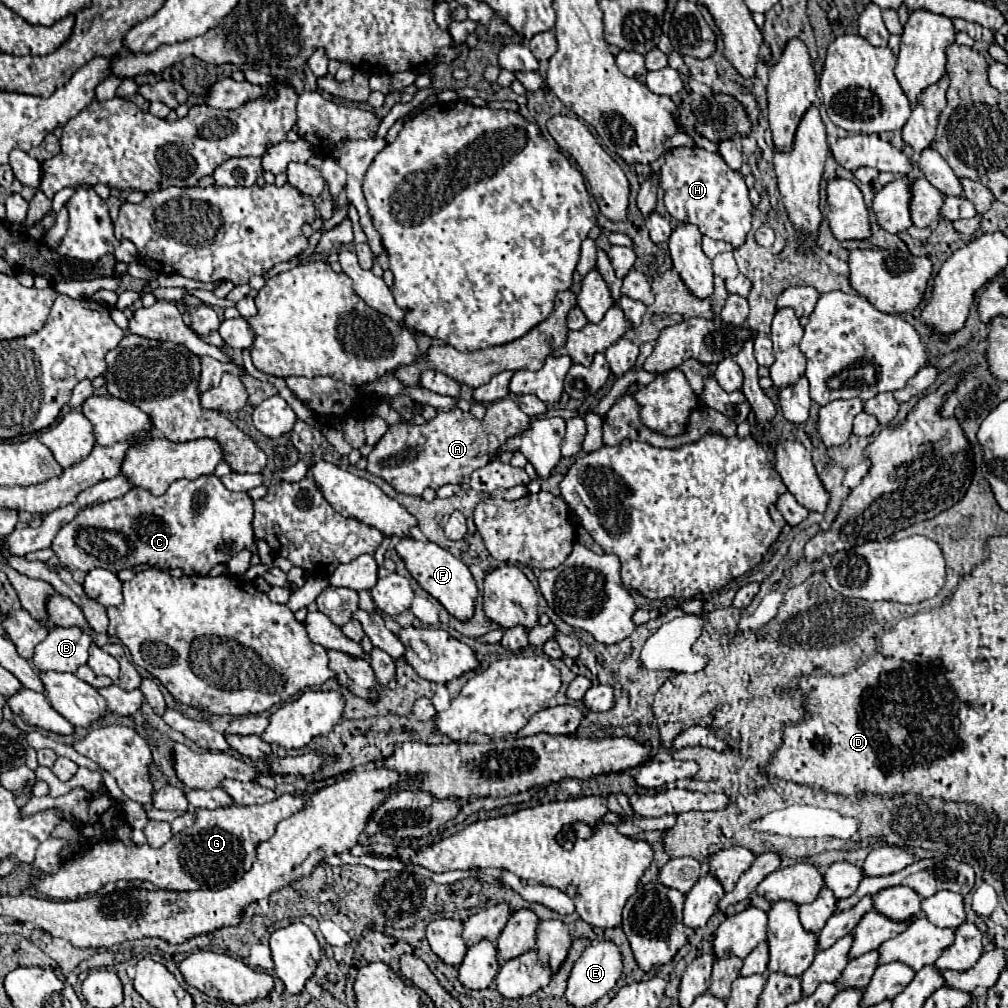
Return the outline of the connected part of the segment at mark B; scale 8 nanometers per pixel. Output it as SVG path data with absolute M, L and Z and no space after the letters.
M56 627L42 643L36 645L36 653L32 657L34 669L76 673L76 669L86 663L90 645L92 635L80 627Z

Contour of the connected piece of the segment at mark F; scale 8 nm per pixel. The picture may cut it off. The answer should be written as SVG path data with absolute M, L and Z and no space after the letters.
M402 537L396 545L396 551L402 557L410 575L420 583L420 587L424 591L428 591L434 599L438 599L450 615L454 615L456 619L462 619L462 621L468 621L472 617L478 589L476 589L476 581L474 581L472 573L458 557L454 557L450 551L438 547L432 541L418 541L412 537Z

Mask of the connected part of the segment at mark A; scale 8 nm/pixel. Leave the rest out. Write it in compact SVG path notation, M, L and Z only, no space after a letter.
M512 399L488 403L484 419L476 419L472 413L466 413L458 407L450 411L438 411L436 417L424 425L390 425L386 435L368 455L366 469L372 475L388 481L404 495L422 495L426 487L436 491L448 483L464 487L470 483L472 471L484 467L488 461L496 461L498 451L506 439L528 431L530 423L530 417L524 415Z

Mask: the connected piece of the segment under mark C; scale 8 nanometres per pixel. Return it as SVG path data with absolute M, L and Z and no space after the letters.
M216 475L194 481L180 479L160 497L134 487L120 499L82 509L74 521L58 531L52 551L70 571L88 573L94 567L122 571L132 569L132 565L152 563L206 575L214 565L228 563L238 551L254 545L252 515L252 499L246 493L228 491Z

